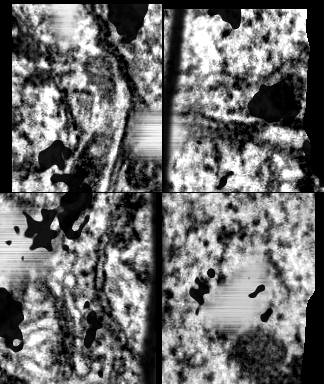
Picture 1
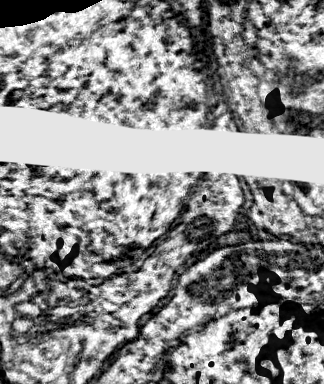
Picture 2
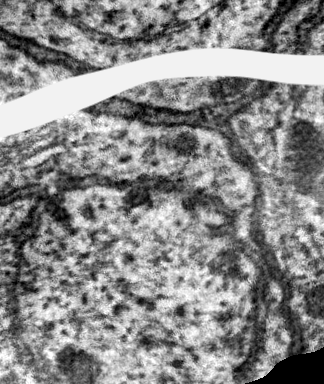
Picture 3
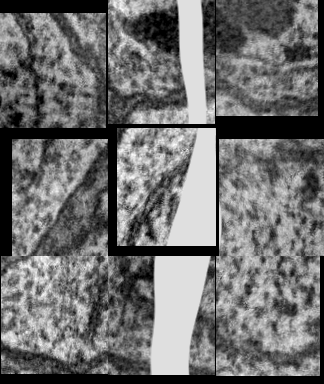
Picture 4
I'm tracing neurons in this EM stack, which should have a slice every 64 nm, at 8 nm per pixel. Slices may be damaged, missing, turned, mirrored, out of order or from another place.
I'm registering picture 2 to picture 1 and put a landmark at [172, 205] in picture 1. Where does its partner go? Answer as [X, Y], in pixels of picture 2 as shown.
[145, 120]

